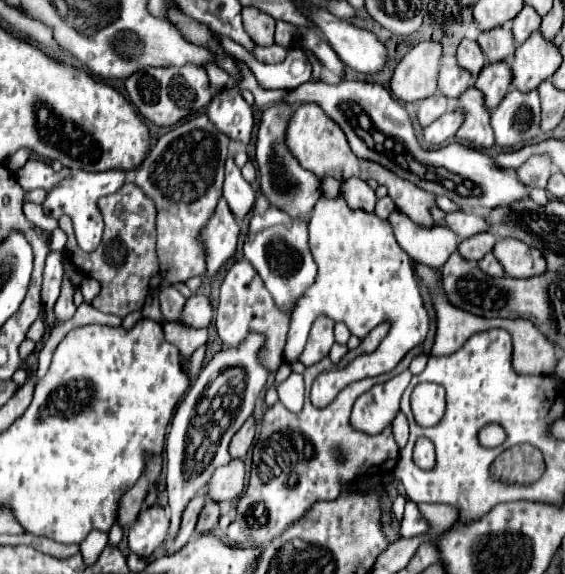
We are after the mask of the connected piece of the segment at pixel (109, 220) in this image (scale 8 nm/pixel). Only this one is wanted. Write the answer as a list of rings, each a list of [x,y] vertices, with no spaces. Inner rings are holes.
[[[129,179],[119,193],[99,199],[99,211],[105,221],[105,233],[103,233],[101,245],[91,253],[77,247],[71,219],[67,219],[67,215],[63,215],[59,219],[59,227],[67,233],[68,238],[65,255],[67,255],[67,259],[71,255],[71,263],[83,275],[101,281],[101,293],[91,301],[91,305],[103,313],[113,313],[113,315],[125,317],[127,313],[143,307],[145,297],[149,293],[149,279],[151,279],[151,275],[155,275],[159,271],[157,255],[155,255],[155,205]],[[115,203],[125,205],[125,213],[121,219],[113,217]]]

